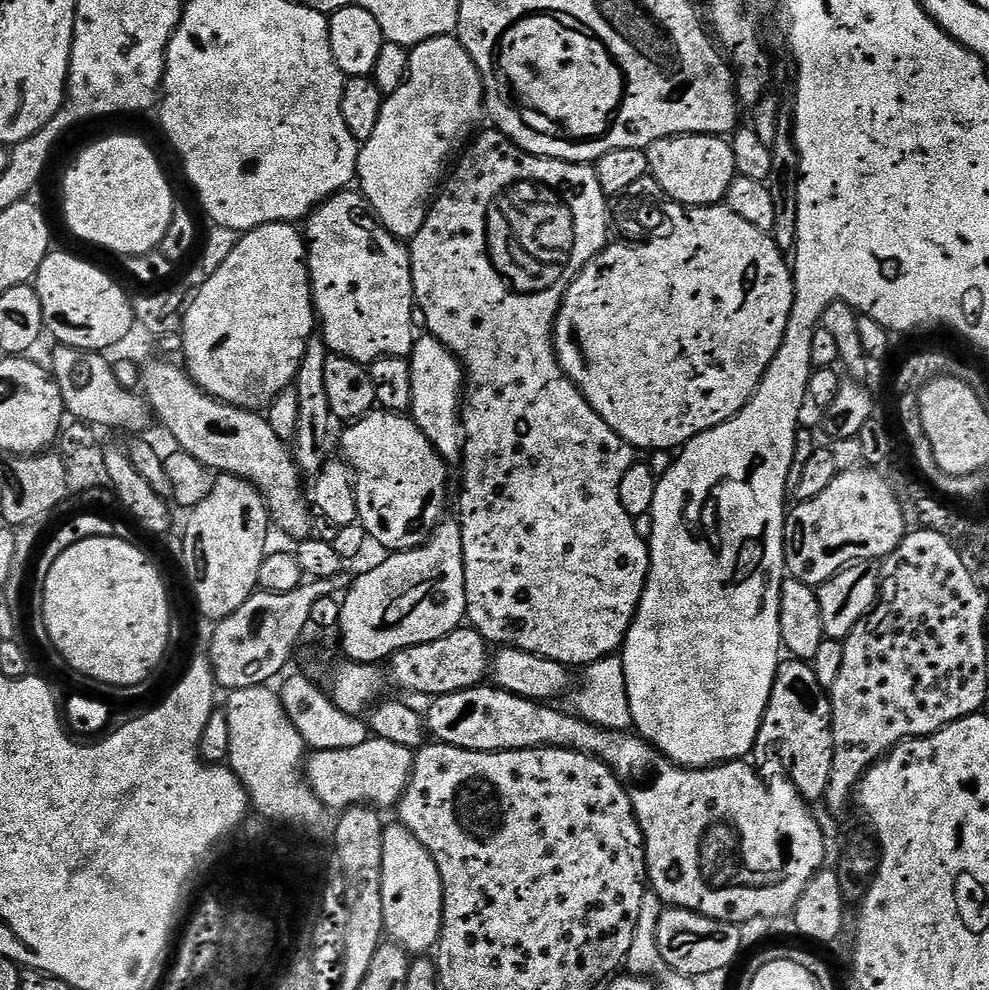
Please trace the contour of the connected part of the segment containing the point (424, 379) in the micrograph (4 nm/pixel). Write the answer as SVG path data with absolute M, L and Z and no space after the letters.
M430 334L417 339L412 345L412 421L436 448L445 462L459 461L462 456L462 393L466 387L464 370L459 360L442 342Z

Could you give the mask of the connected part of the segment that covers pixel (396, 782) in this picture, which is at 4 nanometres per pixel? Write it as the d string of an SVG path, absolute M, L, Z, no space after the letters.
M369 738L352 749L313 751L306 760L306 779L325 809L343 810L356 804L377 810L395 809L412 777L413 749Z

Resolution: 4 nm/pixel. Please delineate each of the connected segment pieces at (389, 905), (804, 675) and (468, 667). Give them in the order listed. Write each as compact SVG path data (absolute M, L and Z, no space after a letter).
M389 823L382 838L382 918L387 939L409 954L431 953L439 945L443 917L444 891L434 858L405 824Z
M781 659L776 667L770 702L758 730L756 748L773 752L784 767L783 775L791 780L801 796L809 802L823 801L830 782L830 766L834 762L832 737L832 701L819 684L813 665L807 660Z
M461 626L434 642L410 646L401 652L395 652L390 657L390 676L391 679L393 676L406 691L421 692L422 695L428 696L427 698L461 692L477 687L485 681L488 670L486 650L488 644L480 632L471 626Z

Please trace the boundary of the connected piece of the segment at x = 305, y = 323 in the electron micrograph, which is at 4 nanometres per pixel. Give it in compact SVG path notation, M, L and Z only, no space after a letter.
M295 223L291 224L263 224L241 235L239 242L230 250L230 258L214 270L214 274L201 288L196 289L182 312L182 333L184 332L184 360L183 367L193 382L202 389L207 396L214 396L224 404L233 404L236 408L249 410L264 410L282 390L293 387L296 375L300 369L302 358L308 349L308 341L312 339L318 328L318 317L312 298L312 280L308 276L308 250L305 237Z

